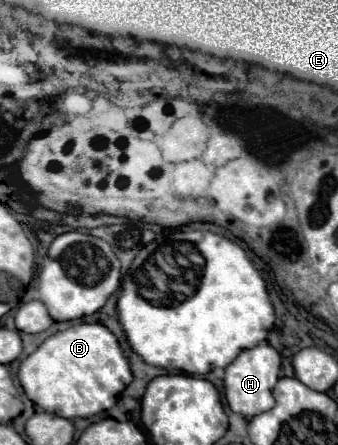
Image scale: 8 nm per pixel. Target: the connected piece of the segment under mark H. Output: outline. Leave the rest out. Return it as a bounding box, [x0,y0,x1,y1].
[223,342,281,418]

